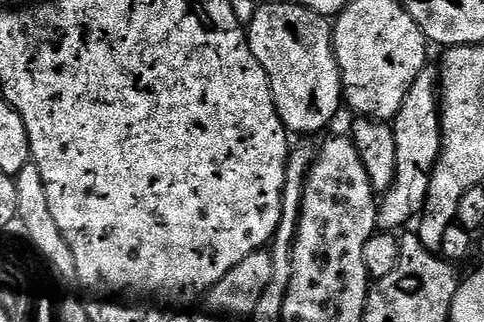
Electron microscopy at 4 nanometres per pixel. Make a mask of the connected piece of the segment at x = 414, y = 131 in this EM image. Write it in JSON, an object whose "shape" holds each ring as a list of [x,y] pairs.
{"shape":[[[434,66],[424,67],[417,81],[409,85],[409,93],[405,93],[405,101],[401,101],[393,126],[397,137],[397,177],[378,204],[377,227],[383,233],[398,232],[398,227],[405,226],[411,218],[422,216],[423,207],[427,204],[429,181],[443,144],[439,120],[439,72]]]}

